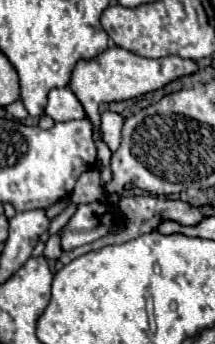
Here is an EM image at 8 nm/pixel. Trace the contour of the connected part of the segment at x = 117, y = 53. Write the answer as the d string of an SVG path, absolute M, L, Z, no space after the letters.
M113 45L89 61L81 59L71 73L67 87L75 93L75 97L83 105L87 117L95 125L99 125L99 109L97 109L99 103L120 102L145 95L149 91L155 91L155 89L167 85L169 81L173 81L177 77L193 73L195 69L197 67L191 59L179 59L173 55L163 57L163 59L147 59L147 57L139 57L127 49Z

